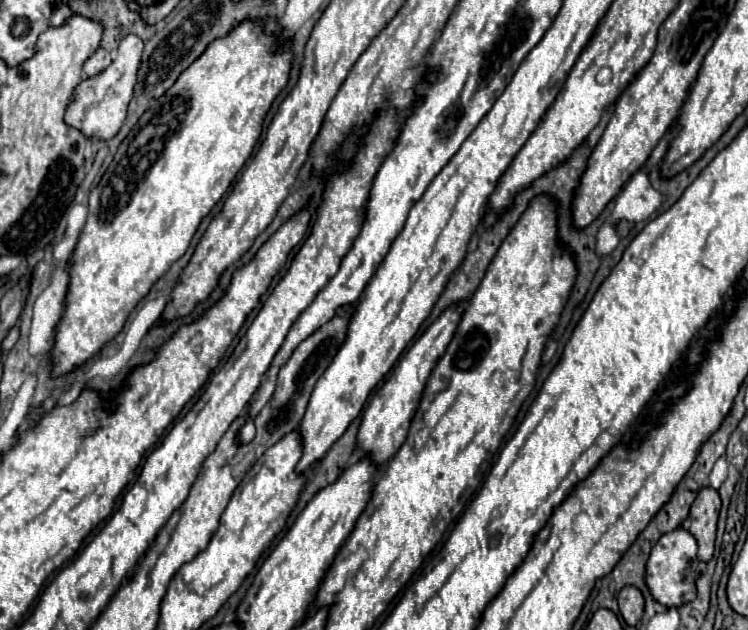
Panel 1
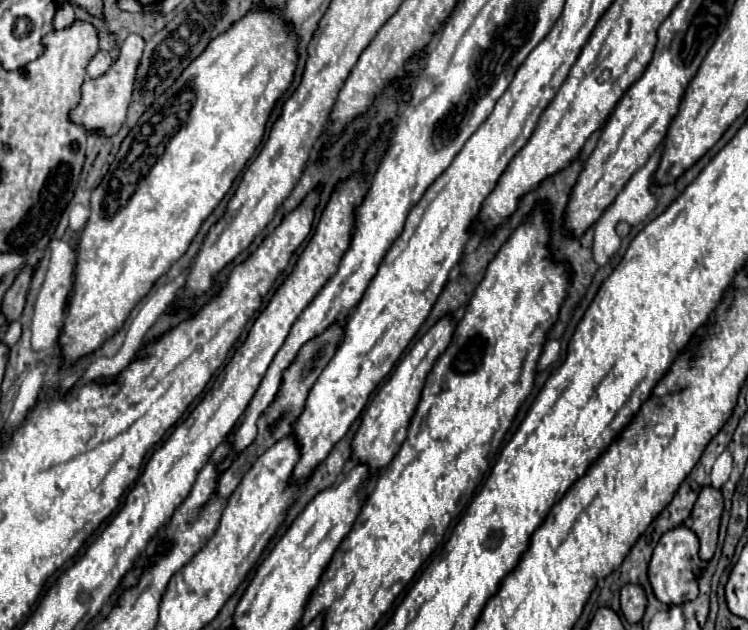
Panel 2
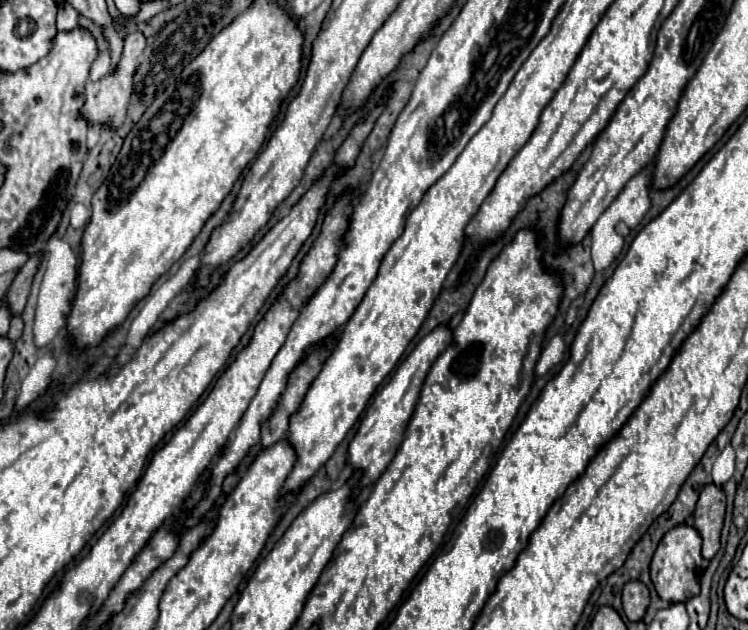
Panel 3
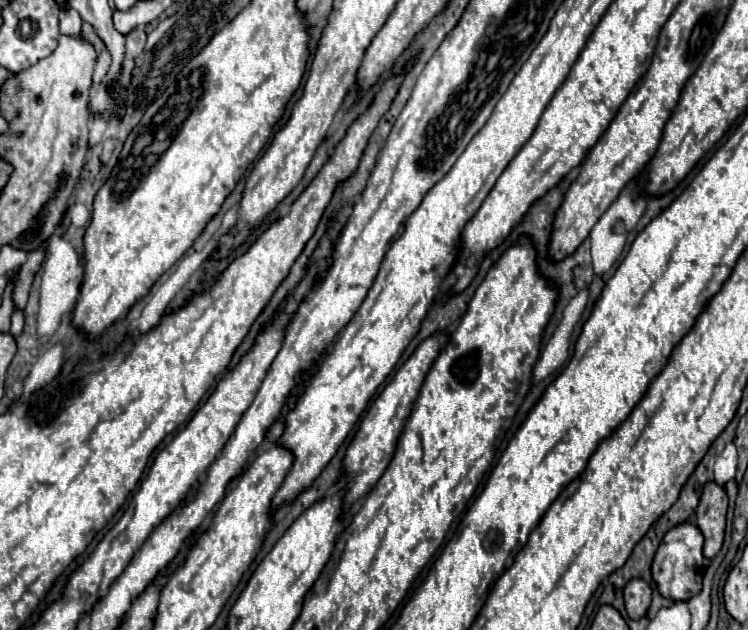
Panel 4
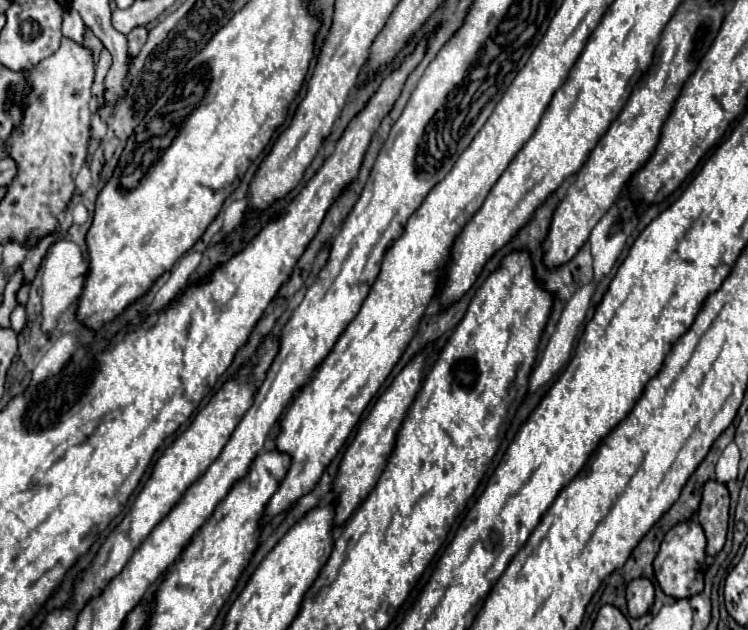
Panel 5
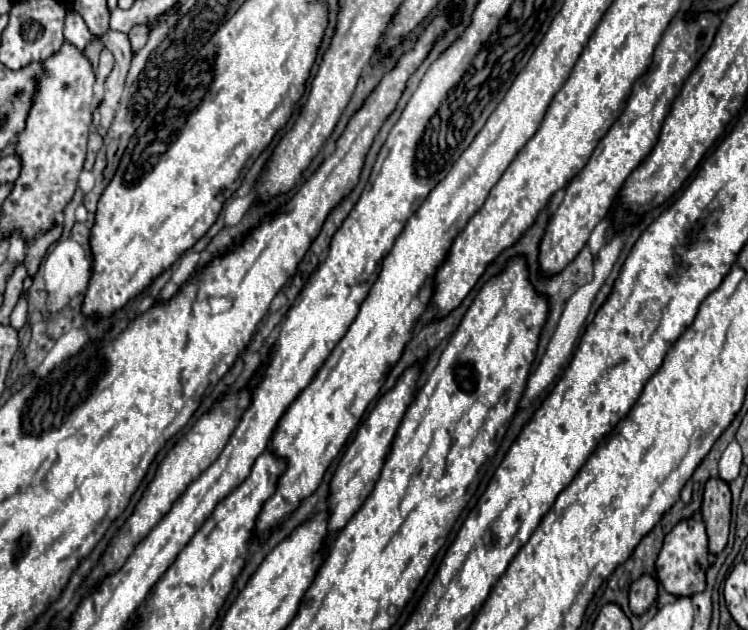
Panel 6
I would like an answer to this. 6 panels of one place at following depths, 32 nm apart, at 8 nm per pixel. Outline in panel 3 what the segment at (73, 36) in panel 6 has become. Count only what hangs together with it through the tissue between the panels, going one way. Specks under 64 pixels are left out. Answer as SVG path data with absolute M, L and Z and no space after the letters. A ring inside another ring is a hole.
M62 4L60 10L58 10L58 20L56 20L56 26L60 32L68 32L68 30L76 30L76 26L80 26L80 20L78 20L78 12L70 6L70 4Z

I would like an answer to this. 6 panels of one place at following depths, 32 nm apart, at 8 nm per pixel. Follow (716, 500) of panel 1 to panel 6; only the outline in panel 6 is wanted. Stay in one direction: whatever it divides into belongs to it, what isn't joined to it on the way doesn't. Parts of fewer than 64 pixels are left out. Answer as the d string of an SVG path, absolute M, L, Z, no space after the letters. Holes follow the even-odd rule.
M720 478L706 482L704 502L702 502L702 520L710 538L710 552L718 554L728 544L732 518L732 492L728 484Z

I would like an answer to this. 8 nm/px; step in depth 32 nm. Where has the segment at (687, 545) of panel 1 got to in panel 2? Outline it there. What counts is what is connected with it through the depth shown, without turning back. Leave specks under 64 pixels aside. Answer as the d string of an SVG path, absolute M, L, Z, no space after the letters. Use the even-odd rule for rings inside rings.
M678 526L660 538L648 566L648 578L660 602L684 604L698 596L698 576L702 572L702 560L698 556L698 550L700 550L700 540L686 526Z

